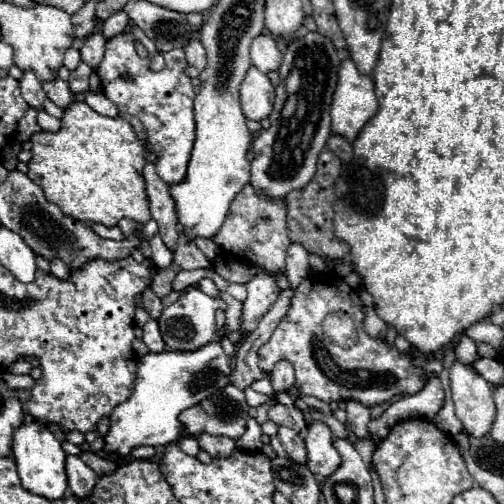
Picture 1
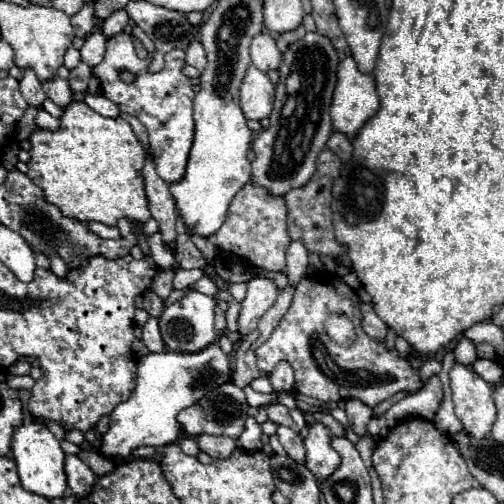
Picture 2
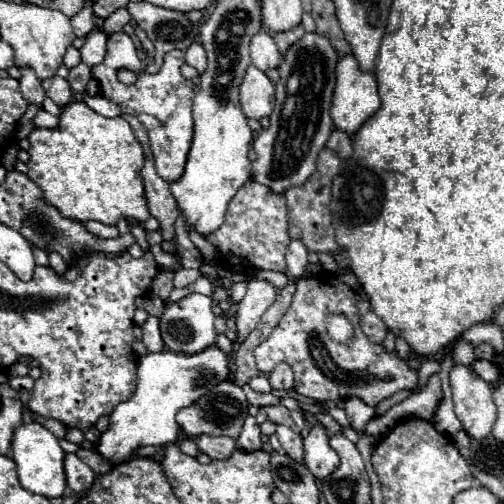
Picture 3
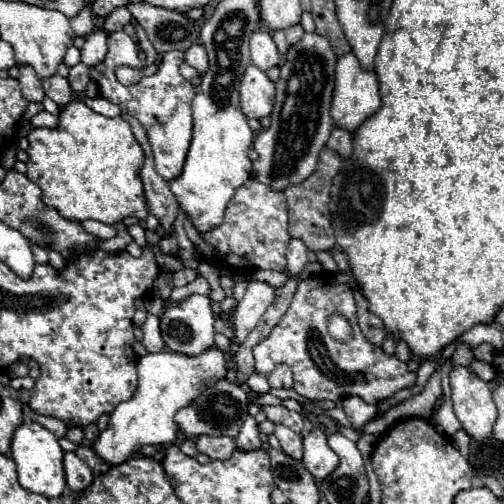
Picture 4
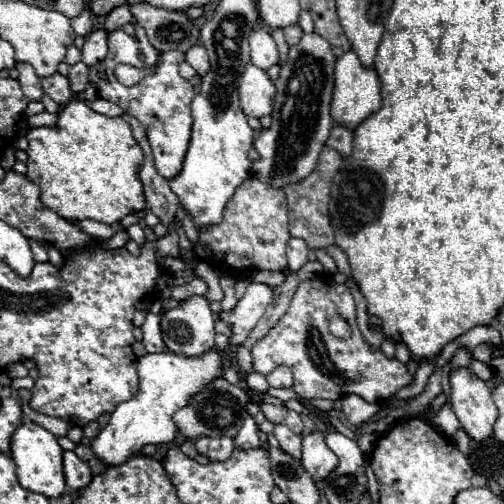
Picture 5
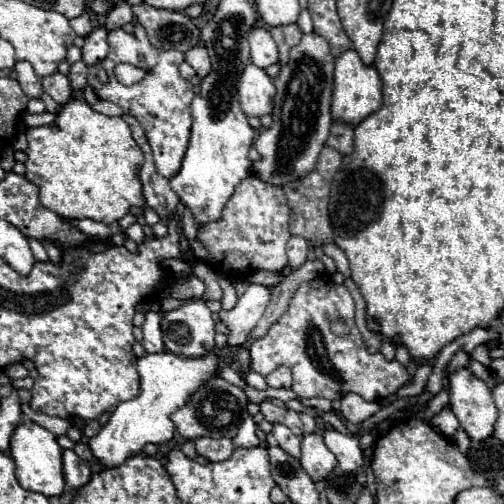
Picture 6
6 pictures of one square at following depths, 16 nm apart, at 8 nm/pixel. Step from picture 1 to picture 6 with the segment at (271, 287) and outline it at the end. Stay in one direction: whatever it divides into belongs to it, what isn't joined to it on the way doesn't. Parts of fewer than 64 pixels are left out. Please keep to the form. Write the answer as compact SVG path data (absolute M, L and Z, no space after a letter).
M250 284L242 298L238 298L232 310L222 310L220 320L228 326L228 346L242 346L248 340L248 334L262 318L268 302L272 298L272 290L262 284Z

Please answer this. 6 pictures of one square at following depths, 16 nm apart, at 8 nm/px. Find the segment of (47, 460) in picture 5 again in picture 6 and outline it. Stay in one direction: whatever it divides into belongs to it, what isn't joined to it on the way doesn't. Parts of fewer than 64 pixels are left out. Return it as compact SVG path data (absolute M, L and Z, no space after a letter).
M24 420L10 440L10 454L16 462L16 476L22 488L44 494L44 496L60 496L64 492L64 474L62 474L62 448L56 442L56 436L46 428Z

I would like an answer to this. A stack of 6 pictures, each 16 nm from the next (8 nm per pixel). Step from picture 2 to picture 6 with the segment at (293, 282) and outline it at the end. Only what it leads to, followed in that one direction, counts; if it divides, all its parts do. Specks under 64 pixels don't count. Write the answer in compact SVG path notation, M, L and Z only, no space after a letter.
M292 236L288 240L288 266L292 270L298 270L306 262L306 254L308 254L308 242L304 238Z

